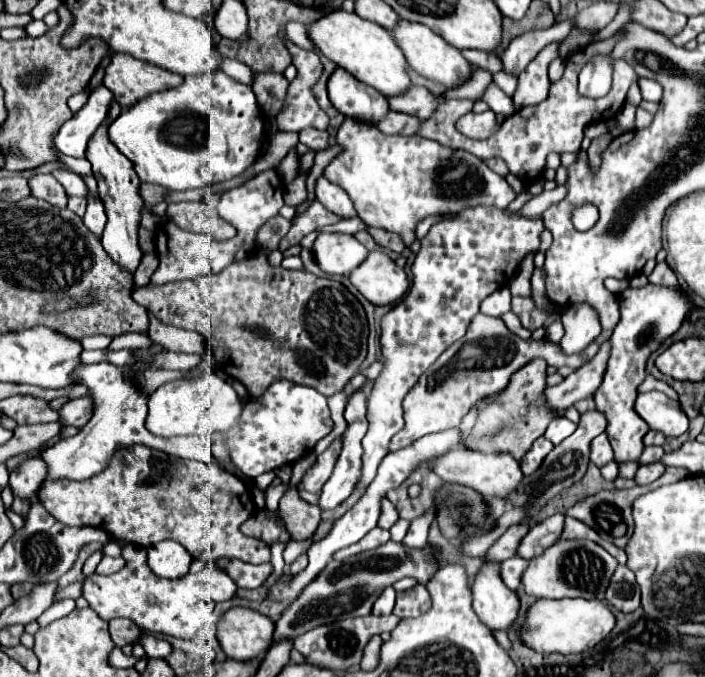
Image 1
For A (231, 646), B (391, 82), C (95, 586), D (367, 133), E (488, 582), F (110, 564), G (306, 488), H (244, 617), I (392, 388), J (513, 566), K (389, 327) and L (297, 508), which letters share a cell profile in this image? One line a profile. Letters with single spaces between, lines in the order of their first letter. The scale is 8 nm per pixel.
A H
B
C
D
E
F
G
I K
J
L

